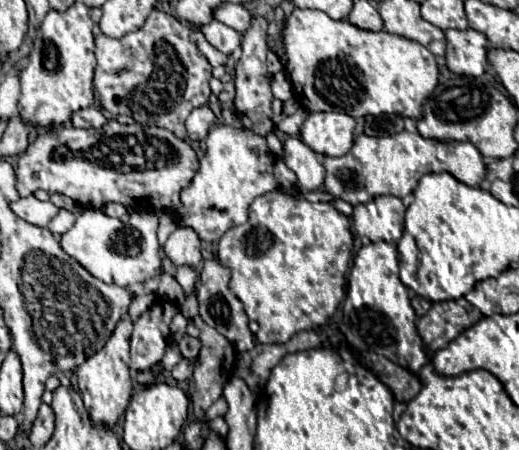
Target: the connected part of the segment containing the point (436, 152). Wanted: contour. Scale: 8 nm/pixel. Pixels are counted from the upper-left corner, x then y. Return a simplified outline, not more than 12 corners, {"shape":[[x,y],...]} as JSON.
{"shape":[[408,130],[362,134],[326,156],[326,190],[366,204],[404,198],[430,172],[480,186],[474,144]]}

